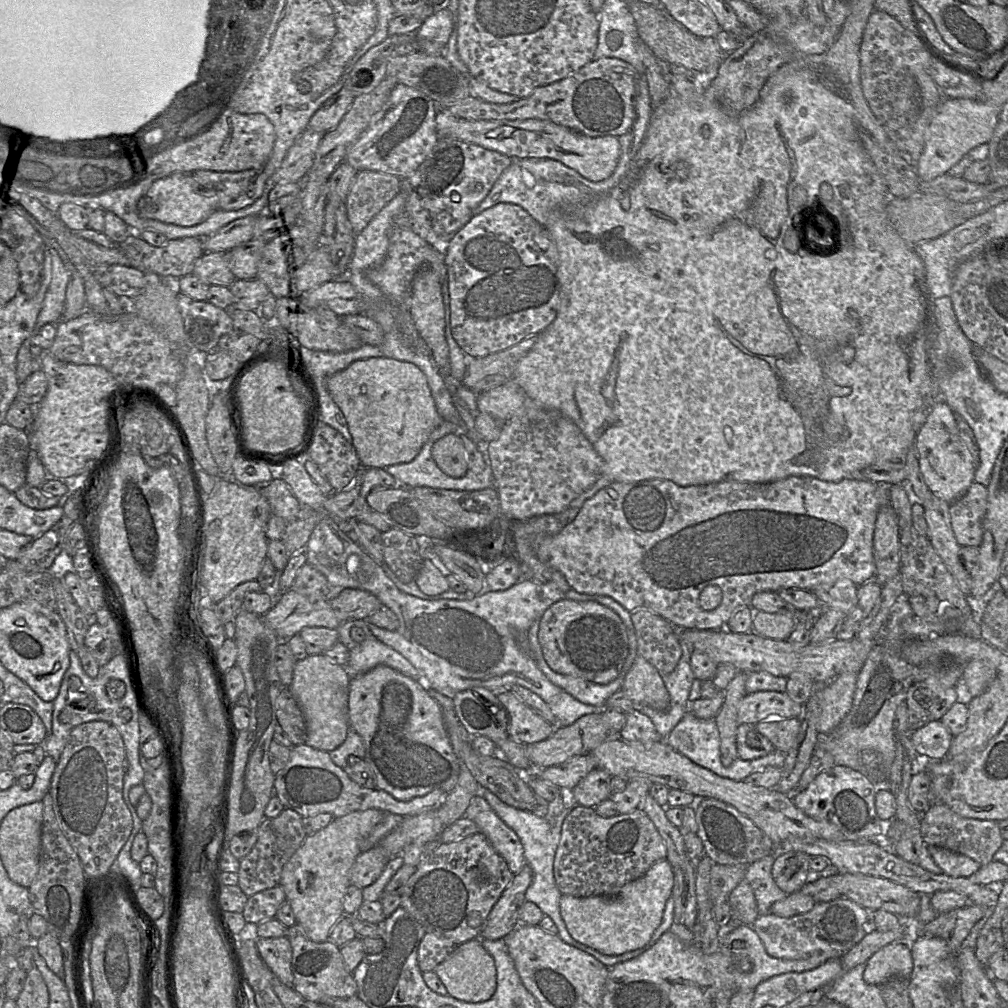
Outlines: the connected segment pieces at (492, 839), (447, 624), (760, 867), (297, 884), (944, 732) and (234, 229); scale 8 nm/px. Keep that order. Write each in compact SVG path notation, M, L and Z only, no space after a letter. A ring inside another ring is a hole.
M474 796L465 811L464 817L477 824L479 833L482 833L494 850L503 857L511 873L518 874L526 864L521 841L518 835L498 817L487 801L481 796Z
M323 518L314 528L305 547L307 563L313 565L328 580L330 586L365 590L375 595L380 602L390 608L399 619L399 628L389 631L380 628L367 620L371 633L382 643L402 654L419 672L420 680L428 687L446 696L471 688L482 687L493 693L503 693L512 686L522 686L539 696L556 717L557 726L569 726L580 717L601 711L594 706L576 700L569 693L551 683L538 669L530 654L528 633L535 621L540 621L544 612L554 603L561 600L596 602L615 612L625 625L629 644L629 653L621 673L627 673L636 659L636 633L631 620L631 613L608 596L580 594L570 589L563 592L555 584L537 583L535 581L518 582L503 591L483 590L471 600L423 600L402 592L385 574L383 569L351 540L332 518Z
M771 853L747 866L744 879L752 888L758 915L769 913L773 903L786 897L772 878L774 855Z
M366 810L334 818L326 827L308 835L283 866L279 885L291 906L296 923L313 942L325 942L330 931L344 916L343 898L350 884L349 873L362 853L362 842L382 821L385 812Z
M940 720L931 721L910 734L910 741L923 761L942 760L950 747L952 735Z
M245 217L235 220L227 226L221 228L217 232L207 237L199 237L203 239L203 248L205 252L228 252L240 245L253 240L254 226L256 217Z

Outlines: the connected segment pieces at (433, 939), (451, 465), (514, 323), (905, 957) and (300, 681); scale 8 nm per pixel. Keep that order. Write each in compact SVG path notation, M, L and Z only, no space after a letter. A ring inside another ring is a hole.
M426 933L418 948L418 965L422 972L434 971L456 948L451 940Z
M448 433L436 440L432 457L439 469L452 478L463 477L469 469L460 433Z
M500 203L475 215L450 240L445 256L452 336L470 358L506 350L545 330L556 318L558 253L547 230L518 205Z
M894 942L875 952L866 962L863 980L881 986L891 978L909 979L913 970L912 955L905 942Z
M324 654L308 655L296 662L293 678L288 686L299 705L306 723L307 738L305 744L318 750L330 752L338 748L346 740L349 724L349 685L351 676L345 667L334 663Z

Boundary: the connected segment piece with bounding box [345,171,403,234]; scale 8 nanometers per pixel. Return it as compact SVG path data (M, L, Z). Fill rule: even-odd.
M377 171L358 172L346 199L347 217L355 234L401 190L402 179Z

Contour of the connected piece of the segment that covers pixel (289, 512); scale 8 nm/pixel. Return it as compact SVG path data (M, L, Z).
M274 478L265 485L254 487L259 488L270 506L266 527L267 540L281 540L287 524L296 520L301 504L281 478Z

